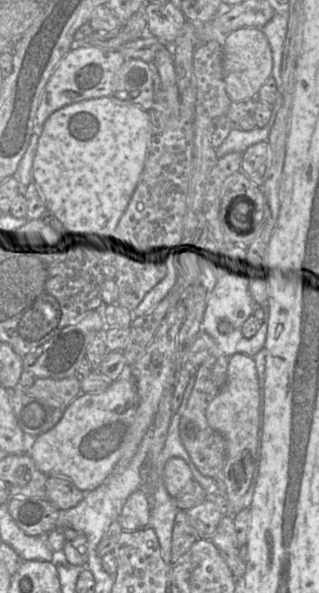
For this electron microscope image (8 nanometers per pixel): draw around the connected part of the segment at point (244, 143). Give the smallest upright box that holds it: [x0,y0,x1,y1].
[216,109,278,159]

